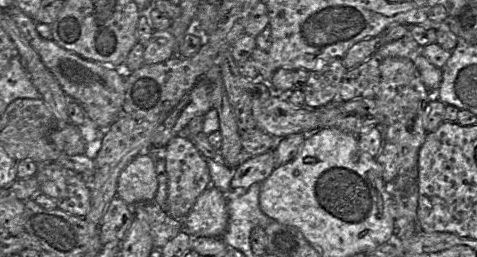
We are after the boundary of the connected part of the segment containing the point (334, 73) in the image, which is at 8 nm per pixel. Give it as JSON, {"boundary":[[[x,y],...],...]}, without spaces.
{"boundary":[[[337,60],[319,71],[310,72],[303,91],[305,107],[322,107],[334,101],[346,72],[342,60]]]}

